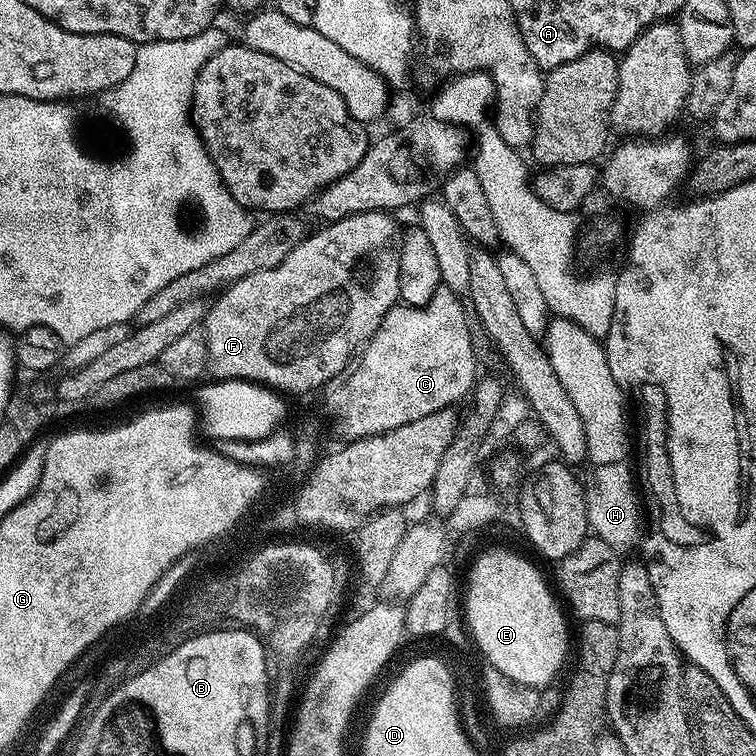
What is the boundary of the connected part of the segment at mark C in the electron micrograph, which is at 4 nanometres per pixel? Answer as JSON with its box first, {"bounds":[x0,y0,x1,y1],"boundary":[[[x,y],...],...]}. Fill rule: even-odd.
{"bounds":[322,286,478,441],"boundary":[[[443,286],[425,308],[410,308],[403,302],[395,304],[358,355],[322,389],[324,412],[332,419],[337,434],[344,436],[345,441],[361,440],[398,430],[398,426],[406,426],[406,422],[418,422],[418,418],[426,418],[426,414],[459,405],[459,400],[471,393],[478,379],[476,348],[472,345],[467,315],[465,301]]]}

